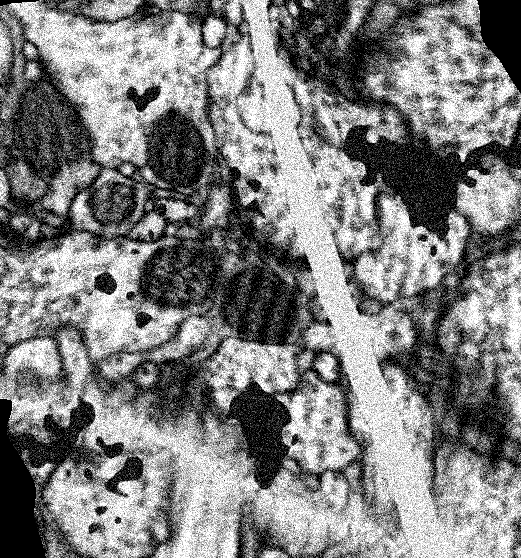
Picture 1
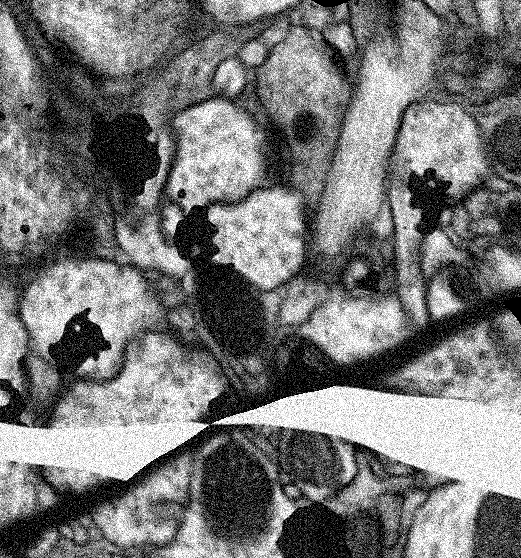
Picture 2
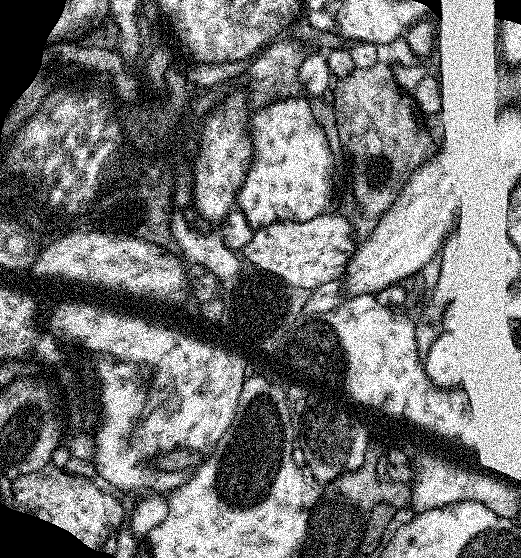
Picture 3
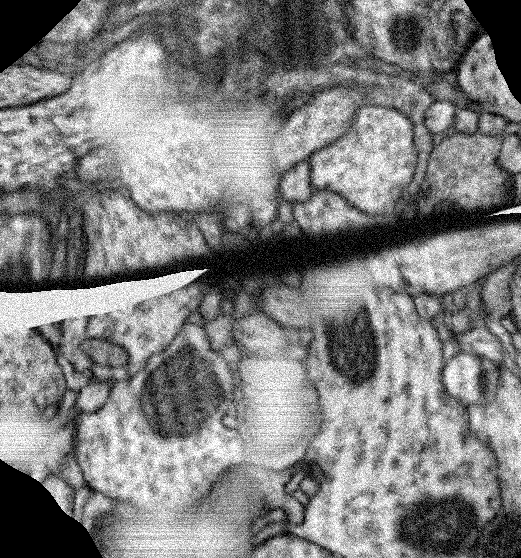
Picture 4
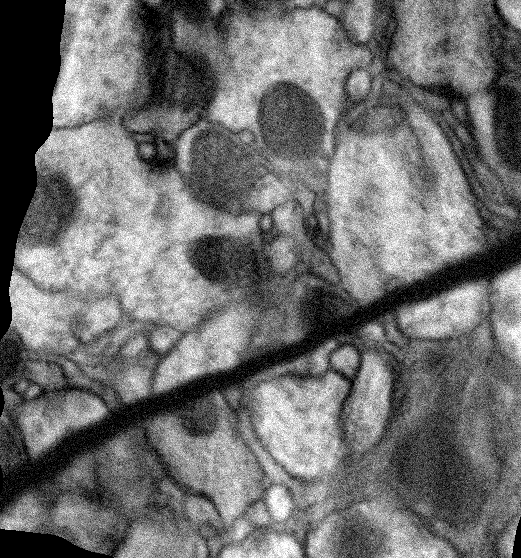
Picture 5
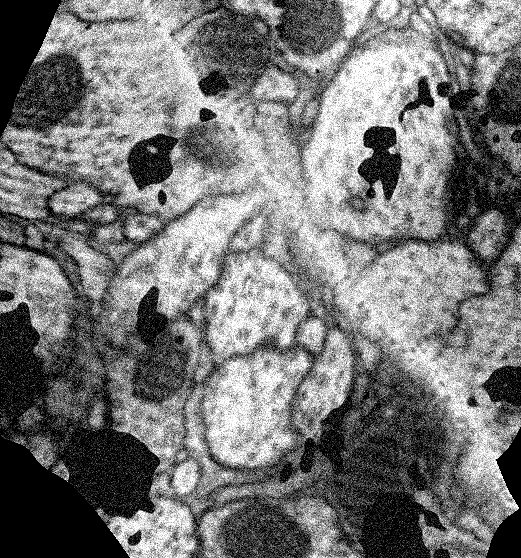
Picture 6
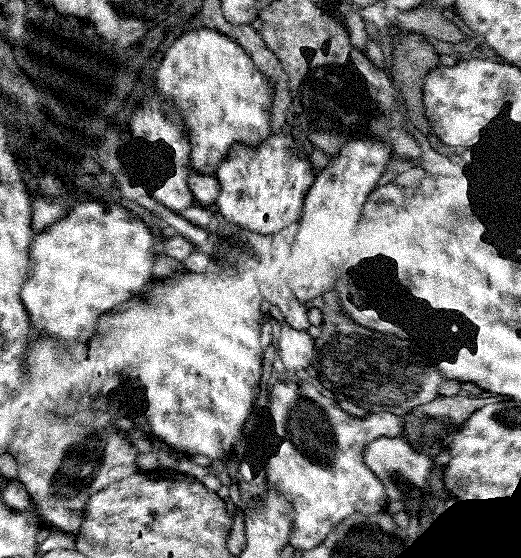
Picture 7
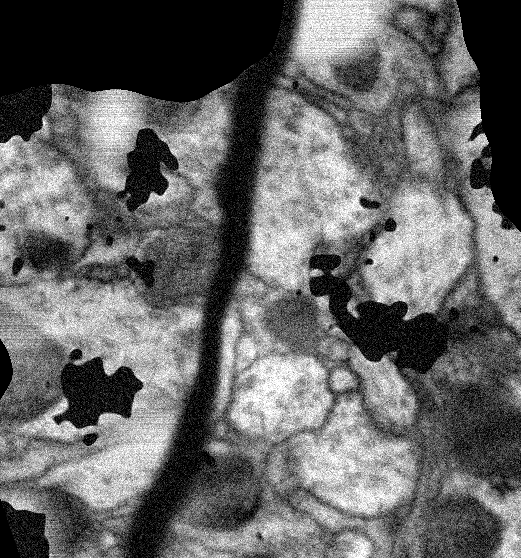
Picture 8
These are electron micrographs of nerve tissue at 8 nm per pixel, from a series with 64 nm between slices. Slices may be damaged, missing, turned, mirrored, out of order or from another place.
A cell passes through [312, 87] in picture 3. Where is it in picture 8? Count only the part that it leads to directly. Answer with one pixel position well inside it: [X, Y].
[353, 548]

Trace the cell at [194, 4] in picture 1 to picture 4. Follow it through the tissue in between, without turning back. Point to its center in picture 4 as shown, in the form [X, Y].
[69, 473]

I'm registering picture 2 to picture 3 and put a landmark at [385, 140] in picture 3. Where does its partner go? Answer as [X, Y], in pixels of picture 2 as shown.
[314, 98]

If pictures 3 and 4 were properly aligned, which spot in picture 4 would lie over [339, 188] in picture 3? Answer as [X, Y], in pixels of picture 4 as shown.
[406, 202]

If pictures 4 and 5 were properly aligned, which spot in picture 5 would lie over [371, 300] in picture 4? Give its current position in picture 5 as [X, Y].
[225, 303]

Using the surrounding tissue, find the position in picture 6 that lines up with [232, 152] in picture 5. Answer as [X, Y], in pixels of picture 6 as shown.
[242, 38]

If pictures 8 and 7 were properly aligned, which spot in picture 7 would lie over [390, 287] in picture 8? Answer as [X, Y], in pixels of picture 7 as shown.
[124, 251]

